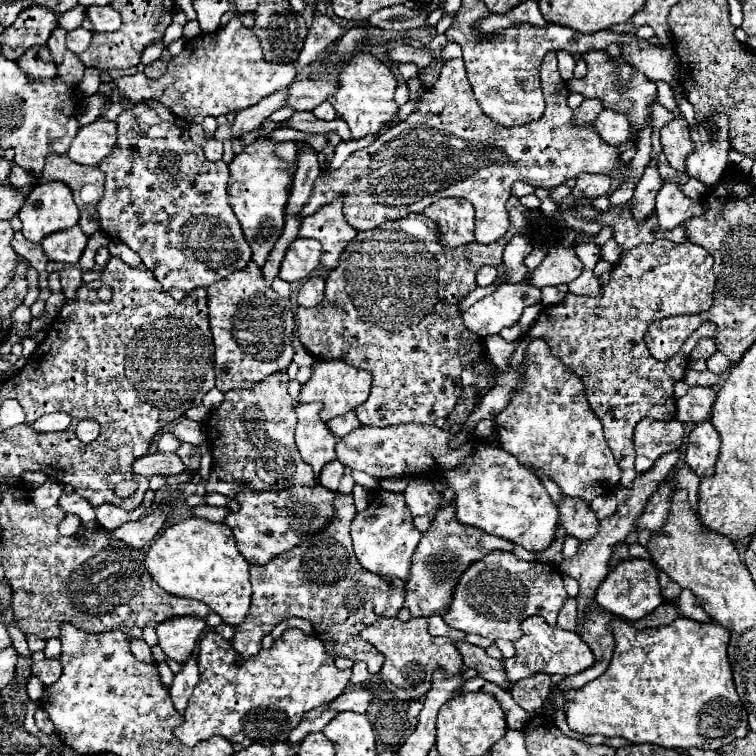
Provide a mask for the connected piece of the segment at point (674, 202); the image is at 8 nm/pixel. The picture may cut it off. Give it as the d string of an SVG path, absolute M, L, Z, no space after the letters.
M665 182L657 194L655 216L657 216L661 228L671 230L689 218L701 216L703 210L705 210L705 204L699 200L687 198L681 192L677 182Z

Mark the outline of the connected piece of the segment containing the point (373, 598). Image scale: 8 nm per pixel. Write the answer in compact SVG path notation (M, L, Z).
M339 494L333 500L333 522L327 528L301 540L291 552L275 556L269 564L251 566L249 574L253 584L253 600L245 622L235 628L231 638L235 652L241 656L255 656L261 650L263 636L271 634L279 622L297 616L311 622L313 636L323 642L325 652L331 658L339 656L353 662L365 662L371 674L381 670L385 657L365 642L359 632L379 618L399 614L405 602L405 582L375 576L357 562L349 536L351 518L355 518L355 514L353 496Z

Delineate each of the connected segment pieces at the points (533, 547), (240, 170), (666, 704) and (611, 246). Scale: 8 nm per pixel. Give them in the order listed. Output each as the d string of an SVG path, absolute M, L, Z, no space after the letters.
M397 424L387 428L359 426L355 432L349 432L337 442L335 454L343 466L367 472L373 478L401 478L401 476L443 478L447 480L447 486L457 490L457 496L455 496L457 518L463 524L481 528L487 534L505 538L531 552L543 552L545 548L549 548L557 538L559 514L557 514L557 506L553 504L541 480L523 464L519 464L503 448L483 444L475 436L469 438L469 442L463 444L463 448L459 448L461 452L447 452L447 436L451 436L451 430L441 430L441 428L435 428L433 424Z
M251 144L229 164L227 202L233 208L235 216L241 220L243 234L247 236L247 242L253 250L253 262L259 266L265 264L267 254L271 252L271 248L283 232L285 204L293 184L293 176L289 176L289 172L295 172L295 164L297 162L287 164L285 160L281 160L275 154L275 144Z
M613 618L615 652L613 660L603 676L585 684L575 692L567 692L567 724L573 732L623 736L629 742L649 742L663 748L701 748L719 750L737 738L743 738L747 728L747 712L735 692L731 666L727 658L729 632L717 622L695 622L689 618L677 618L675 622L659 628L635 630L629 622Z
M607 240L607 244L601 248L601 256L603 256L603 260L607 260L609 264L615 264L617 260L619 260L619 248L617 248L617 244L615 244L615 240Z

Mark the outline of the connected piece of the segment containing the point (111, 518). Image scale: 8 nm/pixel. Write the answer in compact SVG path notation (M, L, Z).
M149 490L149 492L145 494L143 504L141 504L139 508L135 508L133 512L127 512L127 510L119 508L119 506L113 506L113 504L101 504L101 506L95 508L97 522L99 522L99 526L105 528L105 530L115 530L115 528L123 526L125 522L139 520L139 518L143 518L143 516L147 514L149 506L153 504L153 498L155 498L155 494Z

